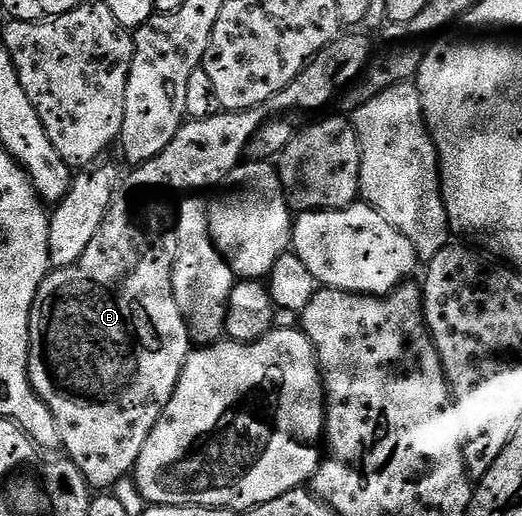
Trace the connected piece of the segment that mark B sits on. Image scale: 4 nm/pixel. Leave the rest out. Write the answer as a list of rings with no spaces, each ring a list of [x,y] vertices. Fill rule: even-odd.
[[[350,35],[347,39],[342,38],[343,37],[335,38],[333,42],[327,44],[327,46],[323,48],[322,51],[318,52],[318,54],[306,64],[306,67],[291,80],[287,87],[271,96],[270,99],[263,103],[257,104],[254,107],[248,107],[243,111],[219,110],[217,113],[204,117],[203,119],[190,119],[189,121],[183,122],[181,129],[172,137],[172,141],[168,141],[168,145],[159,155],[152,157],[148,161],[137,164],[137,166],[131,170],[134,172],[132,172],[123,183],[121,180],[121,182],[117,184],[114,199],[110,203],[110,208],[106,210],[104,221],[100,225],[100,229],[96,229],[96,237],[92,237],[92,243],[88,245],[88,249],[84,249],[84,253],[72,265],[51,270],[50,274],[46,276],[45,281],[40,285],[40,289],[36,293],[36,301],[30,310],[28,377],[30,378],[32,389],[40,397],[40,401],[44,401],[44,405],[48,405],[52,417],[56,417],[56,429],[62,438],[60,447],[61,450],[66,450],[63,451],[65,458],[78,466],[80,473],[85,477],[86,484],[89,485],[90,488],[113,489],[120,480],[127,478],[127,476],[133,472],[136,461],[140,457],[140,449],[144,449],[144,441],[148,441],[152,429],[158,423],[160,413],[164,413],[164,409],[168,405],[168,401],[176,389],[180,373],[184,369],[184,365],[188,361],[188,357],[192,350],[190,327],[187,325],[186,319],[182,315],[180,305],[176,305],[176,297],[172,289],[172,269],[176,261],[176,233],[174,232],[175,216],[172,214],[172,204],[175,202],[174,195],[179,194],[178,196],[181,196],[183,193],[198,193],[201,192],[198,191],[201,187],[210,187],[213,183],[221,184],[227,172],[239,166],[247,156],[277,156],[283,145],[294,136],[295,131],[303,126],[304,120],[307,117],[314,117],[319,113],[329,112],[331,110],[329,107],[332,106],[333,103],[340,102],[341,99],[347,99],[348,102],[355,102],[354,104],[357,104],[359,100],[363,98],[362,86],[366,83],[366,66],[370,63],[370,43],[362,35]]]

